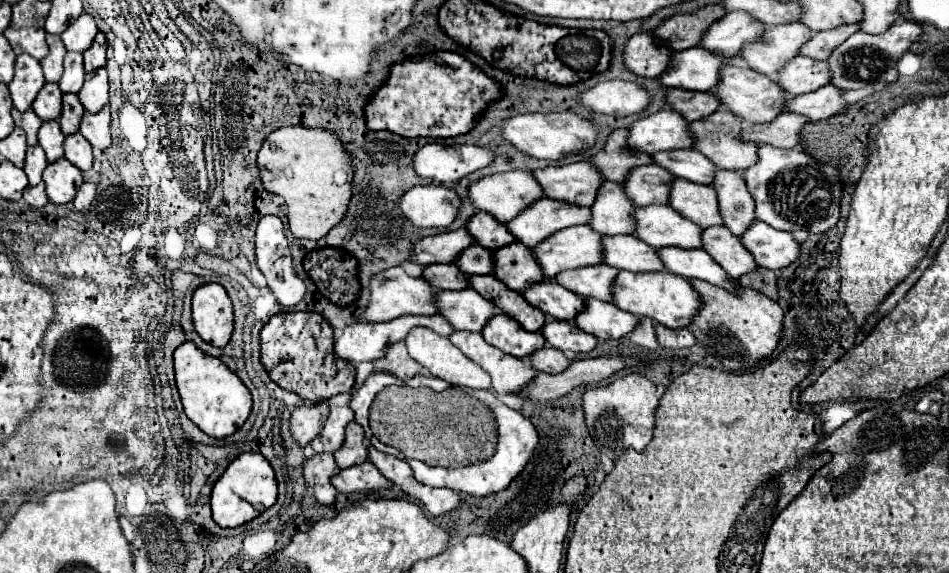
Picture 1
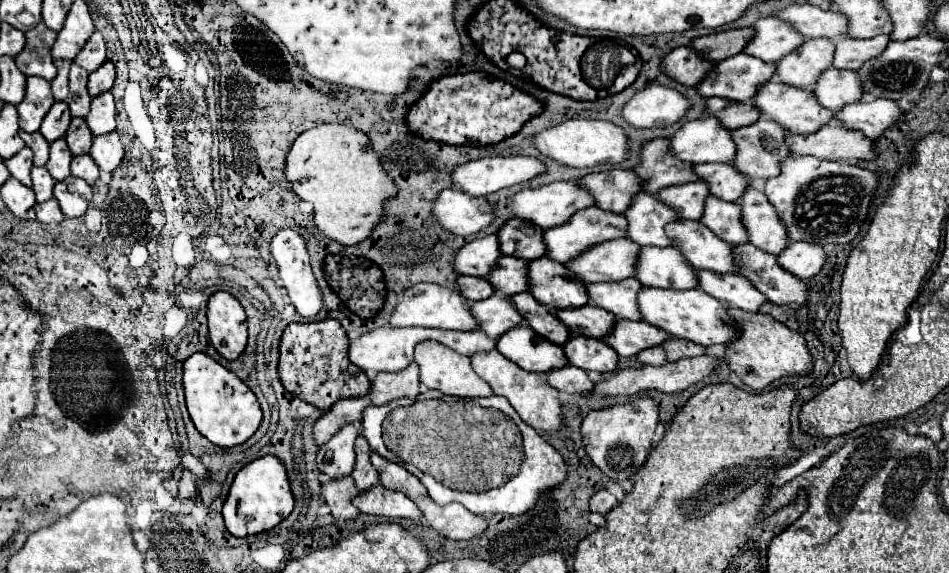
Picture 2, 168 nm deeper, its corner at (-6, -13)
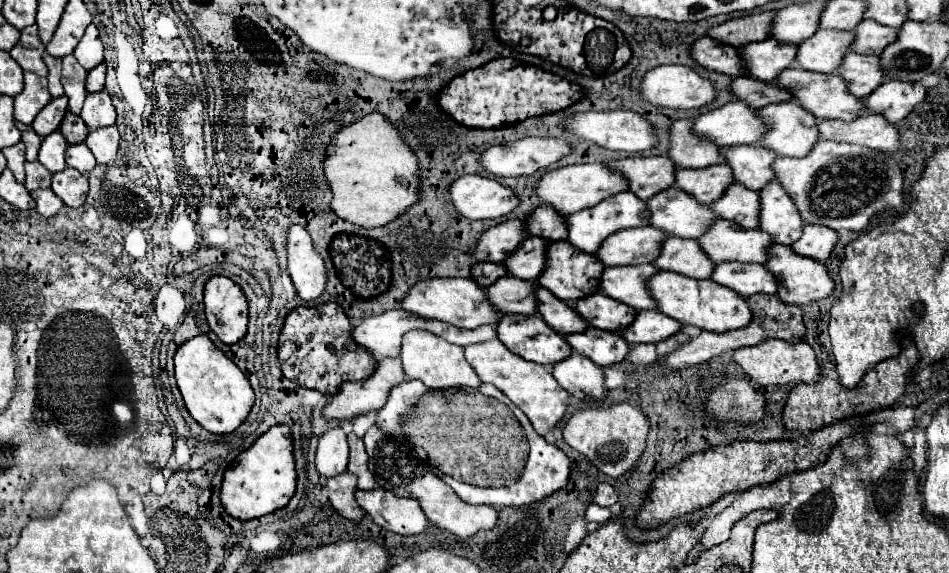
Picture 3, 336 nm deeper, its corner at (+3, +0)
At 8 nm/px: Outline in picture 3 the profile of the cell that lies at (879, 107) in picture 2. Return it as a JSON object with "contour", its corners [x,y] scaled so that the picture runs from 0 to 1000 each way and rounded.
{"contour":[[[937,140],[928,147],[918,168],[914,168],[909,178],[914,192],[922,199],[935,202],[939,216],[952,209],[968,178],[973,178],[977,168],[977,154],[968,143],[947,143]]]}

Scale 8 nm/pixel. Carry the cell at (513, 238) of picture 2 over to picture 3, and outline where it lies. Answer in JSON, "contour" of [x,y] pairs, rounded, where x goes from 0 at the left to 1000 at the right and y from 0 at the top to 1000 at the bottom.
{"contour":[[[570,360],[557,377],[557,408],[576,419],[597,419],[597,398],[593,398],[593,373],[585,363]]]}

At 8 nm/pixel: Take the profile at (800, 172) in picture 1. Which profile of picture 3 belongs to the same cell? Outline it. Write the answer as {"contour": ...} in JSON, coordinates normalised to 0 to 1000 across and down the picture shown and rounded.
{"contour":[[[863,244],[855,269],[846,276],[819,276],[815,286],[819,318],[840,356],[848,391],[869,391],[878,401],[911,401],[924,377],[947,377],[952,370],[952,293],[939,269],[928,269],[914,255]]]}

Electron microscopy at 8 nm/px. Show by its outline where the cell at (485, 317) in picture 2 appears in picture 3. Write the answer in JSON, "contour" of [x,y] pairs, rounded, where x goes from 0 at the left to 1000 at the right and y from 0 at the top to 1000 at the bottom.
{"contour":[[[530,482],[528,489],[524,489],[513,503],[513,517],[528,548],[564,548],[566,499],[568,496],[564,496],[564,489],[547,489],[543,482]]]}

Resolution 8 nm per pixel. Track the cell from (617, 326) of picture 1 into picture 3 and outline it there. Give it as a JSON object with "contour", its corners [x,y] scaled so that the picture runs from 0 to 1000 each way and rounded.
{"contour":[[[675,541],[671,545],[667,565],[659,576],[654,576],[654,586],[665,600],[692,600],[697,593],[703,593],[711,579],[720,572],[718,562],[701,551],[694,541]]]}

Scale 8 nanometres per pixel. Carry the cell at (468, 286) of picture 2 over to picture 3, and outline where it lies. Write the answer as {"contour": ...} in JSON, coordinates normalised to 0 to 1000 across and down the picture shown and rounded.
{"contour":[[[505,457],[498,464],[498,489],[513,503],[517,499],[522,489],[526,489],[528,482],[534,478],[534,468],[530,468],[530,461],[517,461],[517,457]]]}

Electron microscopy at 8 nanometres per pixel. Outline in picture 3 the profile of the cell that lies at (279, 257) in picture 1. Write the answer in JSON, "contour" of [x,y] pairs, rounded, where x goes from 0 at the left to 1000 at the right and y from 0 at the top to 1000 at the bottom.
{"contour":[[[307,394],[302,412],[302,443],[305,478],[313,503],[313,517],[321,527],[334,524],[342,510],[345,468],[319,394]]]}

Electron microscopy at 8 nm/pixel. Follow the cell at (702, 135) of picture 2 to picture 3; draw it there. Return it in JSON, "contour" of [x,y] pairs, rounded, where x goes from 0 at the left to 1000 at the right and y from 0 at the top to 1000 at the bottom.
{"contour":[[[777,175],[734,202],[730,230],[751,244],[756,255],[796,251],[802,244],[804,230],[808,230],[808,216],[800,209],[798,192]]]}

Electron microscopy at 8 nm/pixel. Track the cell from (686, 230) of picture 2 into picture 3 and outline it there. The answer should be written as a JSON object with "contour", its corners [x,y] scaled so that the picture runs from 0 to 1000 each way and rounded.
{"contour":[[[756,384],[739,415],[739,433],[753,461],[760,457],[798,457],[806,461],[810,433],[817,426],[808,405],[785,401],[768,384]]]}

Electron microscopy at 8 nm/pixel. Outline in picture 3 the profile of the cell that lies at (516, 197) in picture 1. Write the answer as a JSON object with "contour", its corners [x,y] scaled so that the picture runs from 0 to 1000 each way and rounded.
{"contour":[[[635,283],[633,286],[608,286],[608,290],[595,290],[589,297],[581,297],[570,311],[566,325],[568,346],[591,373],[602,373],[614,363],[623,363],[631,356],[633,349],[638,349],[640,342],[648,342],[659,332],[661,332],[661,311],[654,300],[644,300],[644,293],[640,293],[640,286]]]}

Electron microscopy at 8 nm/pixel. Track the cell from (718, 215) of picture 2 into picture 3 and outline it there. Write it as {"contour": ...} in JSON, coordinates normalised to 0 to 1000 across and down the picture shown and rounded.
{"contour":[[[770,321],[762,346],[749,356],[749,366],[762,377],[764,384],[772,384],[783,398],[800,394],[800,335],[783,328],[783,321]]]}

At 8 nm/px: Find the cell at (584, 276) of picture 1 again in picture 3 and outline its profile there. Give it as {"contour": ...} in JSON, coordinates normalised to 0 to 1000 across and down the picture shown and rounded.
{"contour":[[[688,461],[638,468],[633,482],[633,510],[669,538],[671,545],[678,538],[692,538],[692,527],[682,503],[682,489],[692,475],[694,468]]]}

